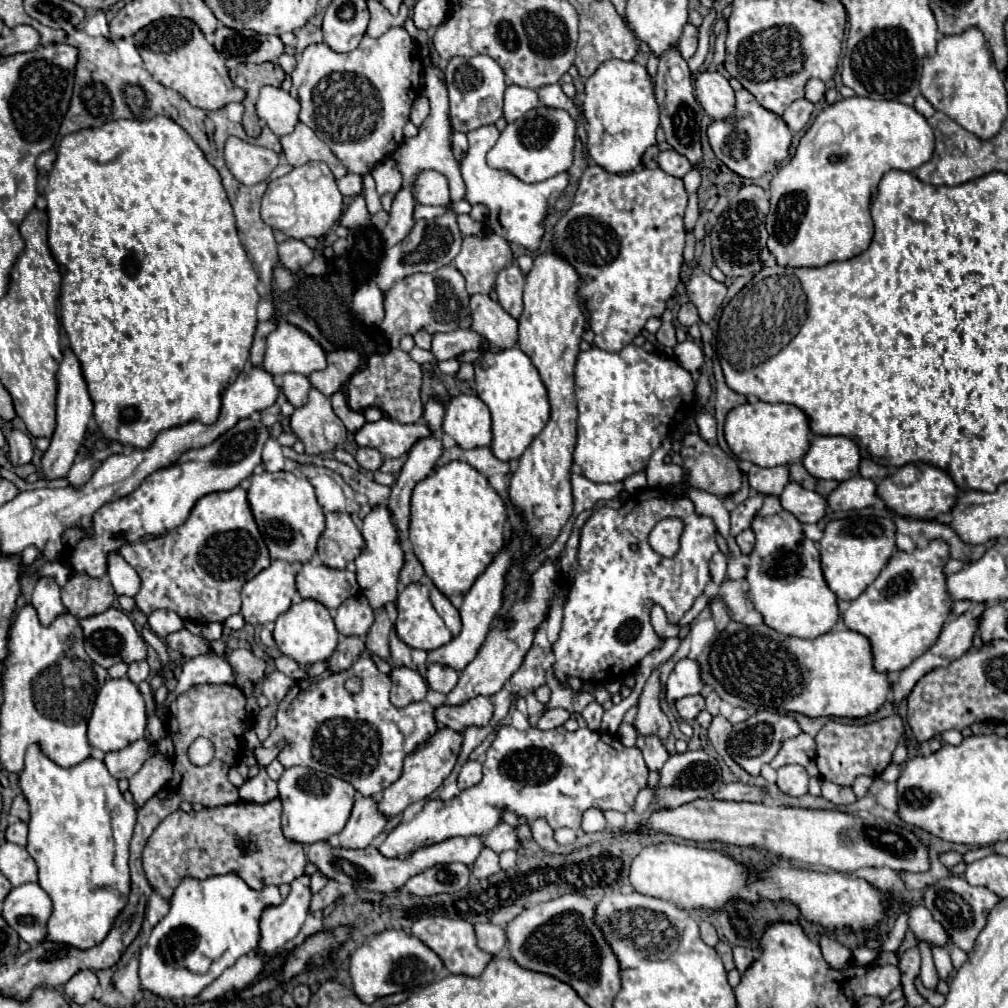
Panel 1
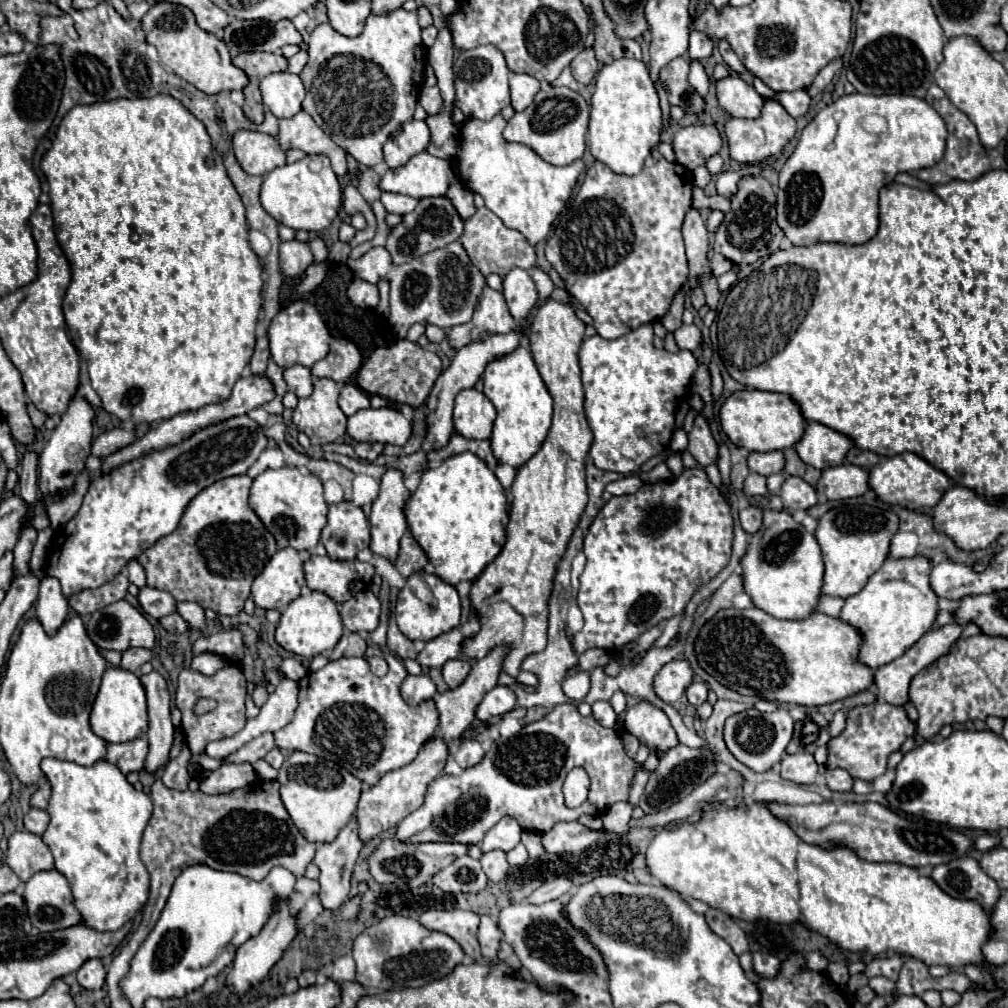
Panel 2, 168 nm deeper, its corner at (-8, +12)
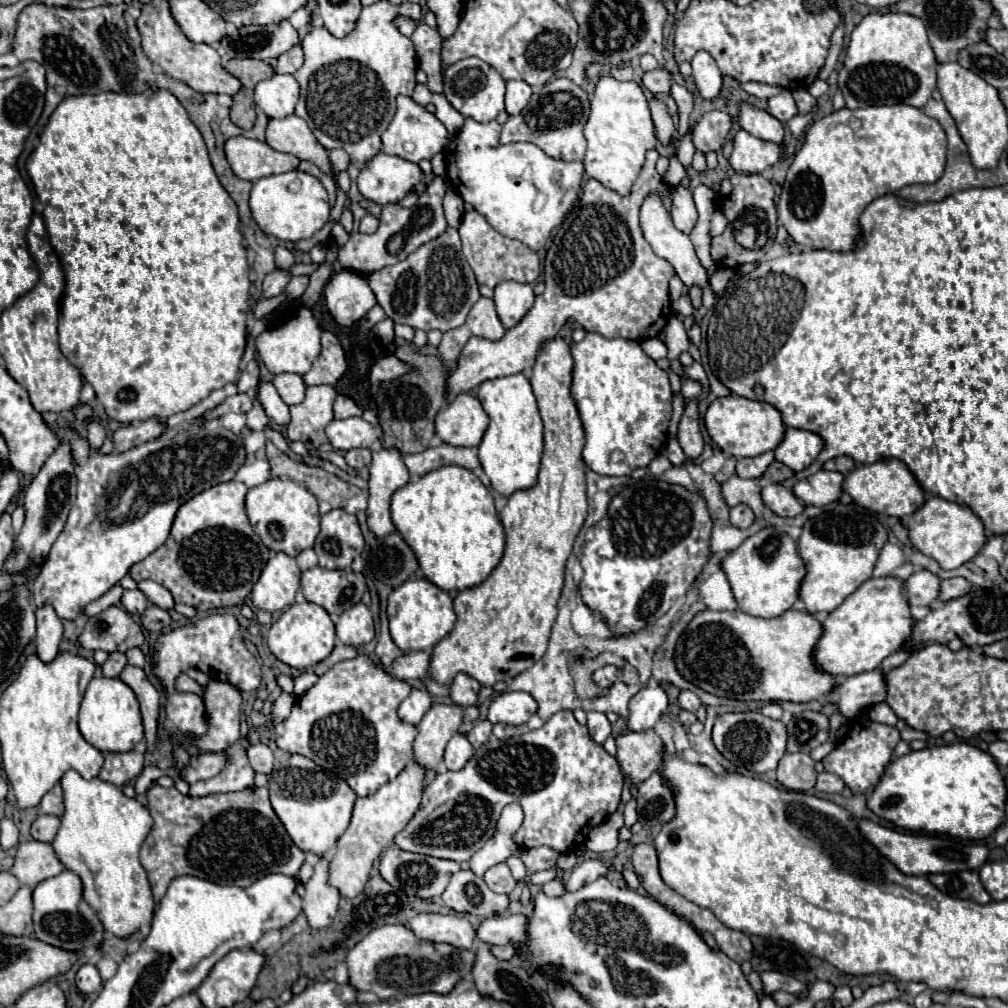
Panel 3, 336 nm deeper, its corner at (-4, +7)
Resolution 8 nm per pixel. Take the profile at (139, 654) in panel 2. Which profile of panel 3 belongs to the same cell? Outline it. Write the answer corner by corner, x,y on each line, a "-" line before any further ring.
110,653
108,661
102,665
104,677
118,677
126,665
128,665
128,659
124,653

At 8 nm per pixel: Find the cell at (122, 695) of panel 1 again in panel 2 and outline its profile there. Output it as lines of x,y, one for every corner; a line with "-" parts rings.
108,668
102,674
102,684
90,712
90,728
106,742
130,742
148,730
146,692
136,674
122,668

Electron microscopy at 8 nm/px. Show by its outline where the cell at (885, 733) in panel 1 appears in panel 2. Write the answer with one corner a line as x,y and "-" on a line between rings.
868,704
868,706
856,706
848,712
846,728
840,736
830,740
830,754
828,754
828,768
844,768
854,780
866,780
872,782
874,778
882,776
886,772
888,756
902,746
902,742
908,736
914,736
916,724
906,716
902,706
892,704

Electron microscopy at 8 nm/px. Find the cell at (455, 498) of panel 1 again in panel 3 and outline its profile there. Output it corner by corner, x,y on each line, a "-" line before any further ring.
446,465
434,469
420,477
416,483
408,483
398,489
392,495
392,521
404,541
410,545
410,549
414,549
414,555
418,557
420,569
424,571
426,579
444,591
462,591
482,583
500,563
506,545
504,527
494,509
492,491
482,485
482,481
470,469
460,465

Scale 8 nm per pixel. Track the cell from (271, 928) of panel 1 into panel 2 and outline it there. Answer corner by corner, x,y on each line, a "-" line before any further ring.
276,902
274,904
274,914
268,920
268,924
262,928
262,932
254,938
250,938
248,942
244,942
238,950
236,950
236,958
232,962
232,970
226,974
226,986
236,992
242,994
248,988
256,986
258,982
262,982
262,978
270,972
270,968
280,960
282,952
290,946
290,942
294,940
294,936
298,934
296,928
296,918
290,916
288,912
288,902

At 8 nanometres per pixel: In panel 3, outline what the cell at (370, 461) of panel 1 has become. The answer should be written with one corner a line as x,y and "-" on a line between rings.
350,449
350,451
346,451
344,457
346,457
346,463
348,463
350,467
362,469
362,467
370,465
370,461
372,461
372,451
370,451
370,449

